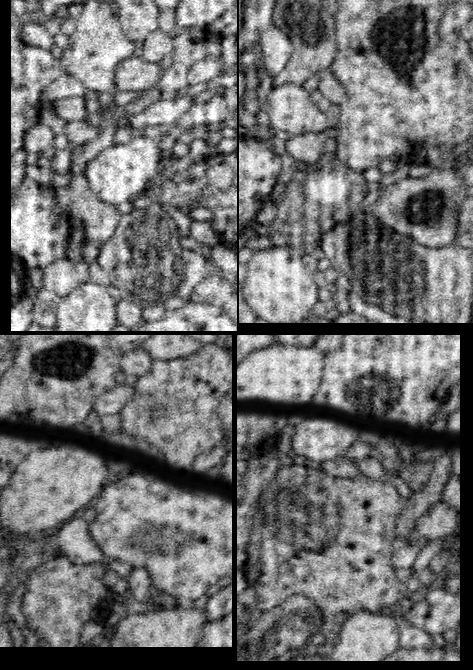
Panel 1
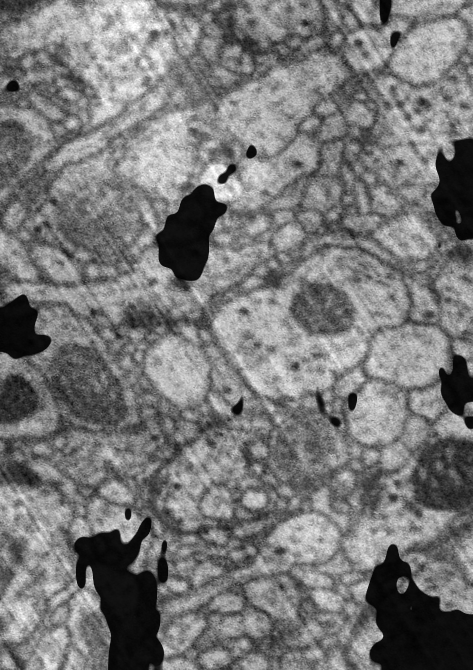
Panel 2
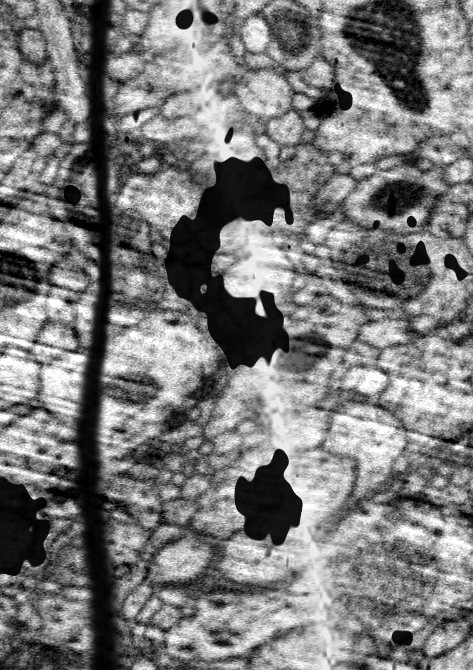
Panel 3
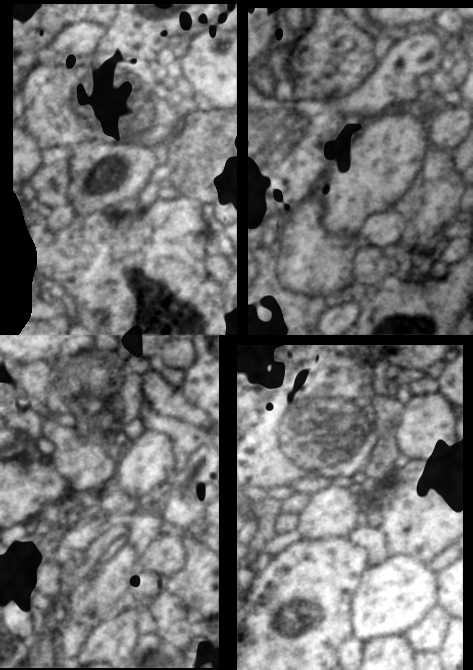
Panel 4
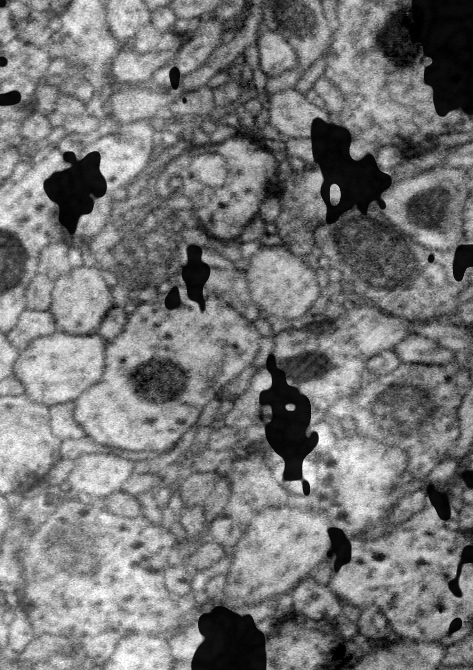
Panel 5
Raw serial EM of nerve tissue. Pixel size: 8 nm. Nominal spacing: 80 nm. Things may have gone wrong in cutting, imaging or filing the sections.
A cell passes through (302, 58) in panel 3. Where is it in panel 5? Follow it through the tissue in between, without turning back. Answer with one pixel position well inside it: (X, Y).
(299, 17)

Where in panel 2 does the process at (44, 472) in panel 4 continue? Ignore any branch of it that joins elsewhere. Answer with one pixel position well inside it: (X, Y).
(217, 455)

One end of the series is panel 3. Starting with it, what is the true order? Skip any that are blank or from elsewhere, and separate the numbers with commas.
3, 4, 1, 5, 2

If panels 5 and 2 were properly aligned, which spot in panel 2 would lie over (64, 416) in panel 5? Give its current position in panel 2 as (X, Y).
(425, 306)

